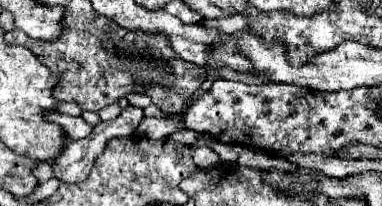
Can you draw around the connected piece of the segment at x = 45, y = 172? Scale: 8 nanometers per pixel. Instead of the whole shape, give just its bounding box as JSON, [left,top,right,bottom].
[34,160,54,182]

